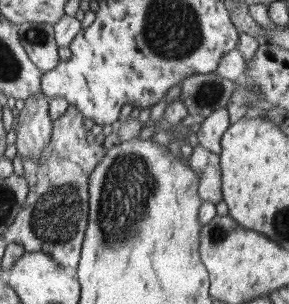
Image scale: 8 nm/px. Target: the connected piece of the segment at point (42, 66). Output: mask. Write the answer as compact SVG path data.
M29 22L19 25L19 39L30 60L42 71L52 70L60 61L53 25Z

